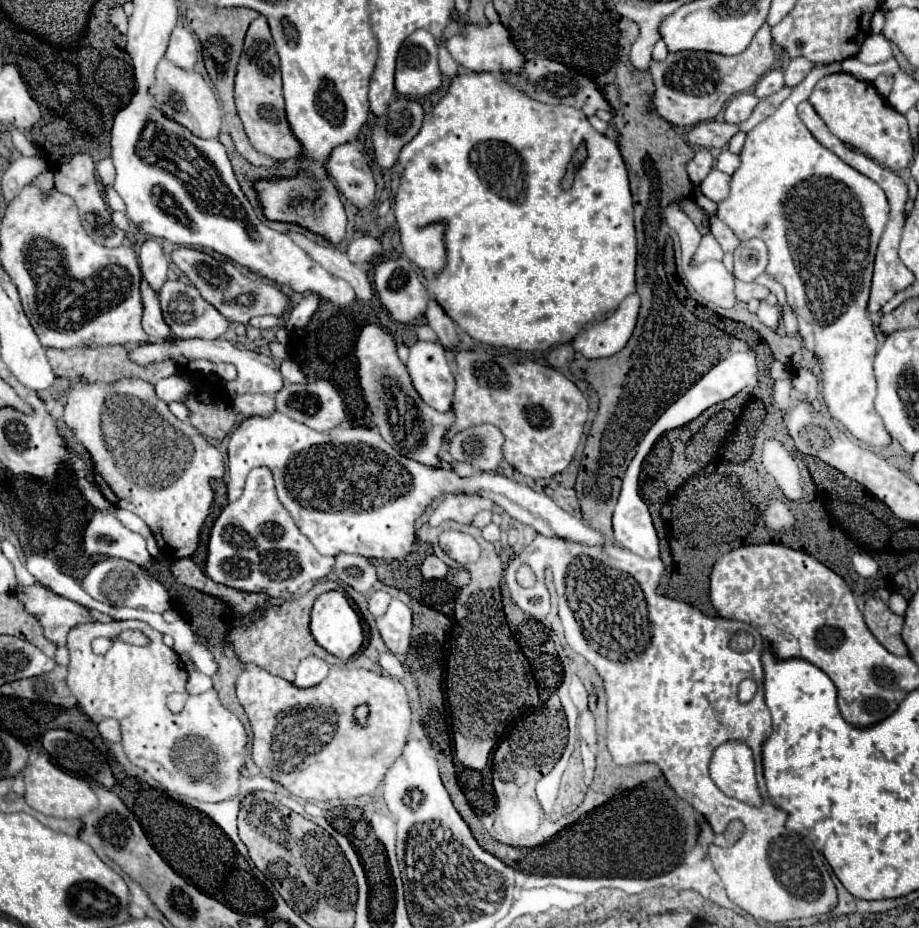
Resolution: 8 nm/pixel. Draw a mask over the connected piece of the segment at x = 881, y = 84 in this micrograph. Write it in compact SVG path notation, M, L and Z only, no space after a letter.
M880 74L880 76L872 82L872 86L876 88L876 92L878 92L882 98L888 98L888 94L890 94L890 90L892 90L892 82L894 82L894 76Z

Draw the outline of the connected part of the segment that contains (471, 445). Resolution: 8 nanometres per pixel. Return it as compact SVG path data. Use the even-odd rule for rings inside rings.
M482 424L456 434L450 442L450 454L456 462L468 462L480 472L494 472L502 462L504 436L496 426Z

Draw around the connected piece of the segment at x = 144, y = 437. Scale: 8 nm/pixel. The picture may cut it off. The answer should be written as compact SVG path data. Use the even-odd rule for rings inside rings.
M122 378L112 384L88 384L78 382L68 392L68 402L64 408L64 422L74 430L80 444L88 450L94 460L94 482L100 492L116 508L124 508L140 516L152 530L160 552L166 558L188 558L198 548L200 528L210 512L214 492L210 482L222 478L224 458L218 448L206 442L204 436L190 422L180 422L168 406L156 398L154 386L140 378Z

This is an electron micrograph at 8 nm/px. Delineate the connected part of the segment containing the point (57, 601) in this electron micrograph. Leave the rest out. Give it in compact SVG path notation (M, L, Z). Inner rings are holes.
M40 584L16 586L14 596L24 606L24 610L42 624L44 636L54 646L64 646L66 636L72 628L96 622L96 618L84 606L62 598Z

